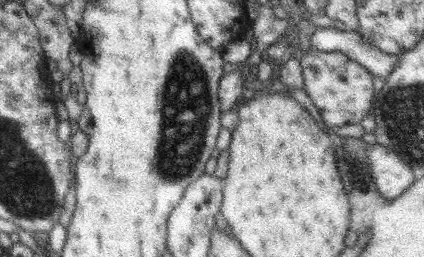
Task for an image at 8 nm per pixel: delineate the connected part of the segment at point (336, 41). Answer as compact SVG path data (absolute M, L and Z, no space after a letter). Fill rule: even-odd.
M333 26L316 28L310 37L311 46L318 51L337 51L359 63L371 75L386 79L396 67L399 54L392 55L380 51L358 32L338 30Z

